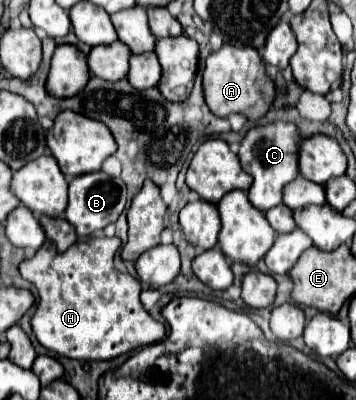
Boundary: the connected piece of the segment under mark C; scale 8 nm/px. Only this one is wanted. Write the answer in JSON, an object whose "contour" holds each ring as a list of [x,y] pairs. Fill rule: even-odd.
{"contour":[[[276,121],[270,125],[260,125],[260,127],[252,127],[242,143],[240,143],[240,163],[242,169],[246,173],[250,173],[254,177],[252,187],[248,189],[248,201],[260,209],[262,213],[266,213],[268,209],[276,207],[282,203],[282,189],[286,183],[294,181],[300,173],[298,167],[298,127],[290,121]]]}

